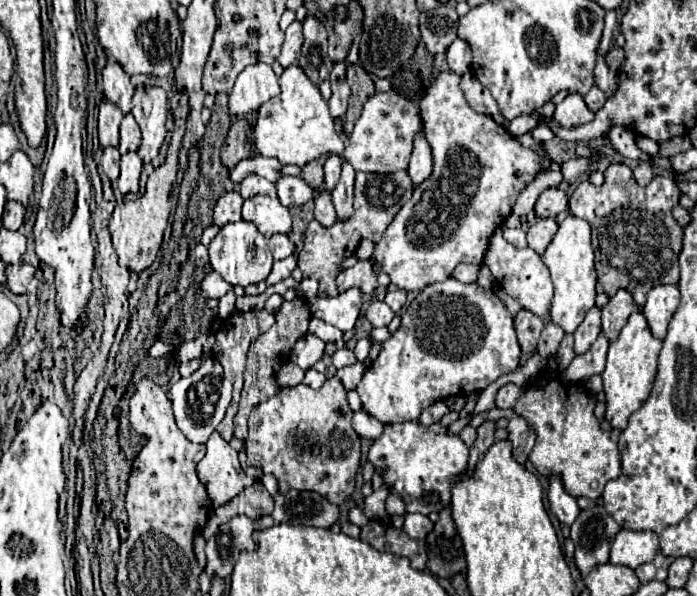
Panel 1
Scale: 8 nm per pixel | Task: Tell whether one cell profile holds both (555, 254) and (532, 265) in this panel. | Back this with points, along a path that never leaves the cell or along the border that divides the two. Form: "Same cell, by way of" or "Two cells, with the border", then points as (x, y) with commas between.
Two cells, with the border (541, 255), (542, 262), (544, 262), (544, 264), (548, 267), (553, 282), (553, 298), (551, 301), (551, 308), (548, 320)

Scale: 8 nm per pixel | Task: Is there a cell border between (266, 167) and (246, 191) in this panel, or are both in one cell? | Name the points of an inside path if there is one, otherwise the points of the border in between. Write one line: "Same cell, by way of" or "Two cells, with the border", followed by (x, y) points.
Two cells, with the border (238, 186), (242, 183), (242, 180), (245, 180), (248, 176), (254, 174), (257, 174), (258, 176), (266, 178), (266, 180), (275, 183)

